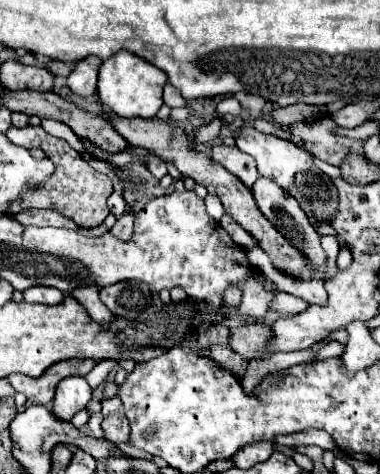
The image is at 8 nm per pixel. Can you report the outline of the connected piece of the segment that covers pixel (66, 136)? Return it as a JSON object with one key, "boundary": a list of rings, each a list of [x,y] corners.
{"boundary":[[[42,119],[41,126],[47,133],[69,142],[73,148],[77,148],[77,150],[81,150],[81,152],[87,152],[87,150],[81,146],[79,138],[67,125],[52,119]]]}

